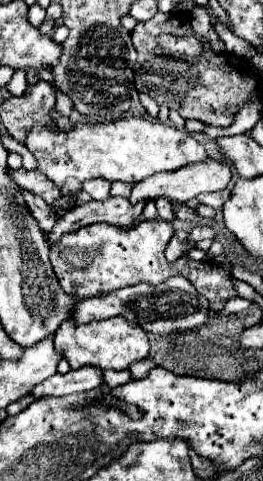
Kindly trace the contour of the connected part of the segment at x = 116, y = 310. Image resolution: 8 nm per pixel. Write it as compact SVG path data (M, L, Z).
M172 276L158 286L136 284L130 288L116 290L110 296L80 300L76 312L72 314L72 318L76 318L78 324L86 324L92 320L106 320L114 316L124 316L130 322L138 322L148 334L186 332L186 330L200 328L208 322L208 302L206 298L202 298L202 294L194 290L194 286L186 278Z

